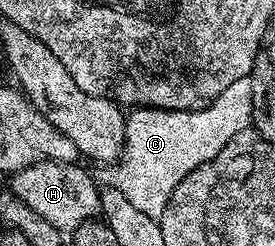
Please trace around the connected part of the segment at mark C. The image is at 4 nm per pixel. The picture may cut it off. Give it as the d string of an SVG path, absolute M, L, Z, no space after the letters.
M249 77L238 79L235 83L232 83L227 90L222 91L212 101L208 108L184 112L151 109L149 107L135 108L126 117L125 143L122 145L119 160L112 166L101 168L104 170L99 174L97 173L97 182L120 191L136 211L141 211L149 218L159 220L163 215L163 209L167 205L172 191L176 189L179 183L196 167L202 166L206 161L210 161L218 155L236 135L251 128L251 117L252 83Z

